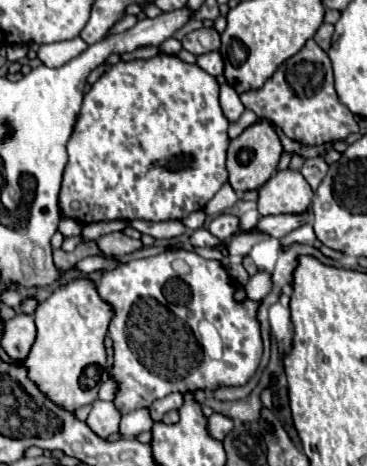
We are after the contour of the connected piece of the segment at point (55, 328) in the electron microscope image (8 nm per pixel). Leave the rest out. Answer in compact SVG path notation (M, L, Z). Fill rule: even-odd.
M87 277L59 285L35 311L37 339L23 365L39 389L57 405L75 411L81 405L97 399L101 383L107 379L107 349L105 337L113 319L113 307L101 301L97 285ZM89 365L97 365L103 373L85 373Z

